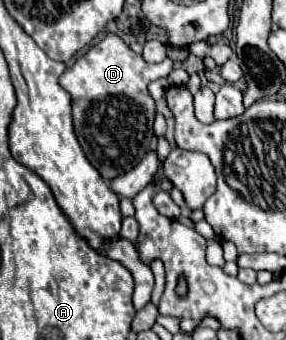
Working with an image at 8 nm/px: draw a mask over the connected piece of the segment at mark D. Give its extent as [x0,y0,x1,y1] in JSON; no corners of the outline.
[59,34,173,180]

